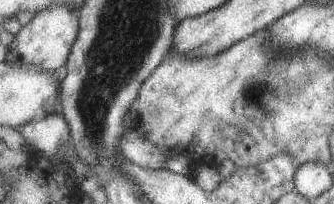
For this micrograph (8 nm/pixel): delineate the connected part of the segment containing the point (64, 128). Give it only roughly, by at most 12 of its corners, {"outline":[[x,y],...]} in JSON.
{"outline":[[53,112],[23,124],[31,149],[45,152],[55,169],[72,143],[65,114]]}

